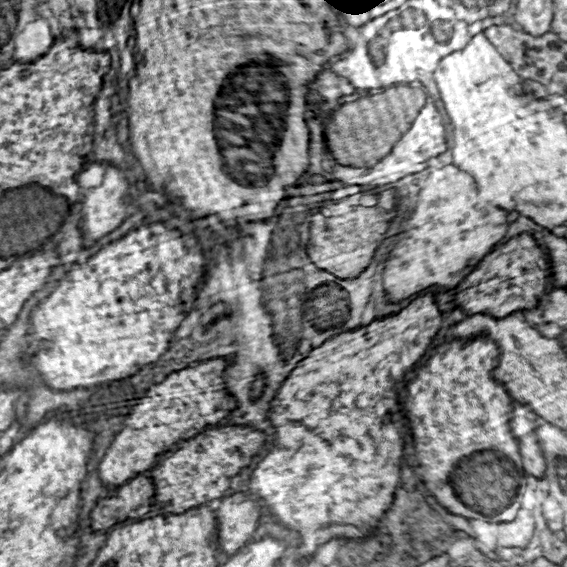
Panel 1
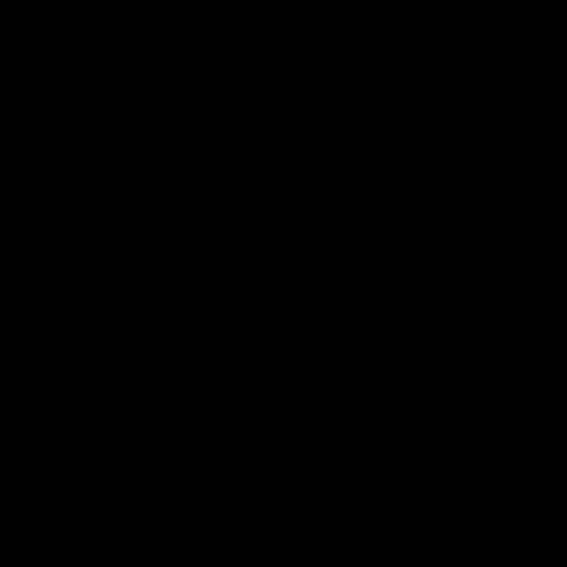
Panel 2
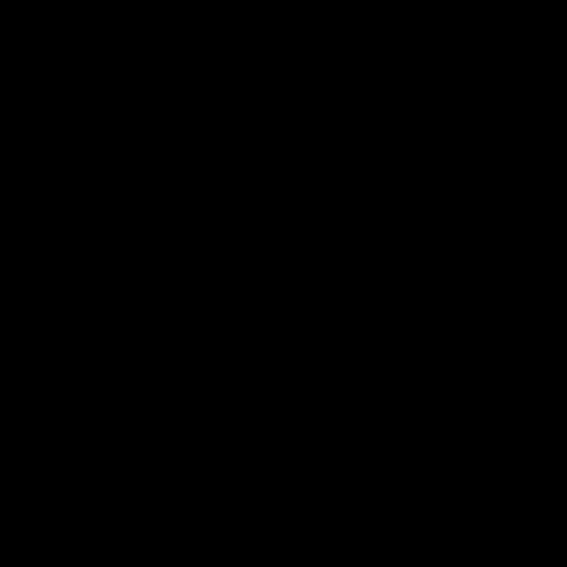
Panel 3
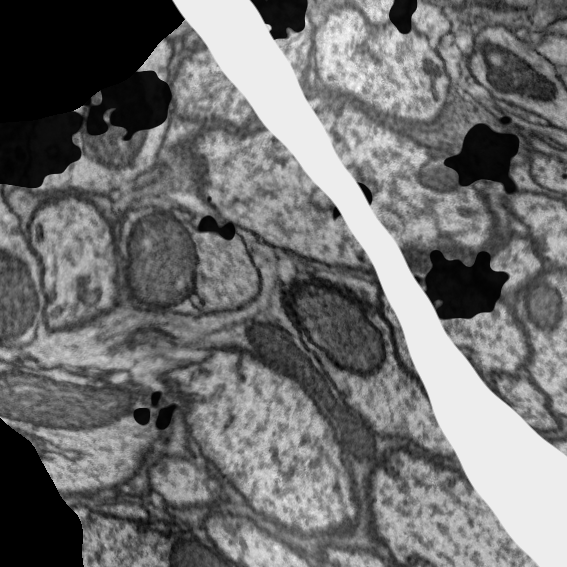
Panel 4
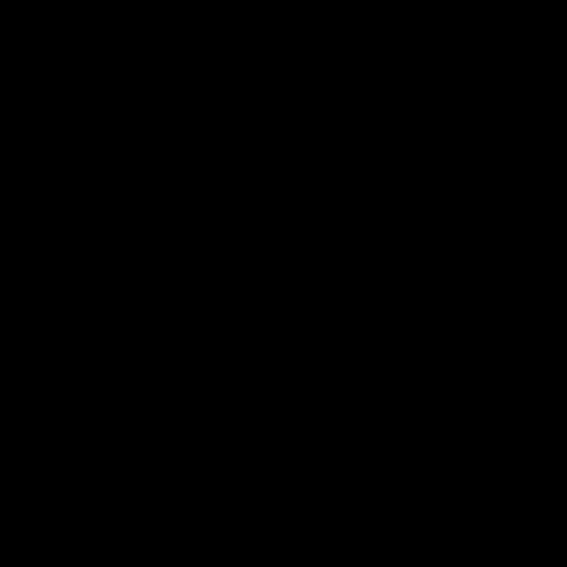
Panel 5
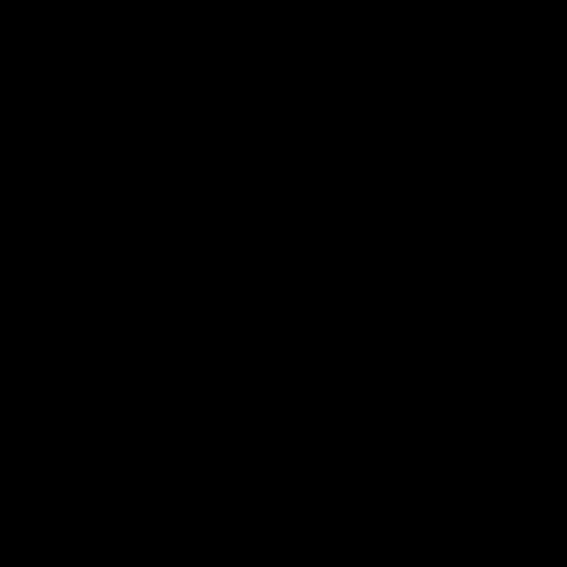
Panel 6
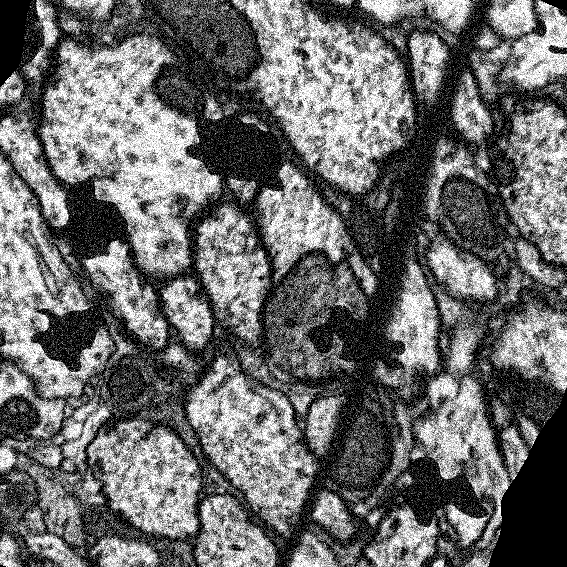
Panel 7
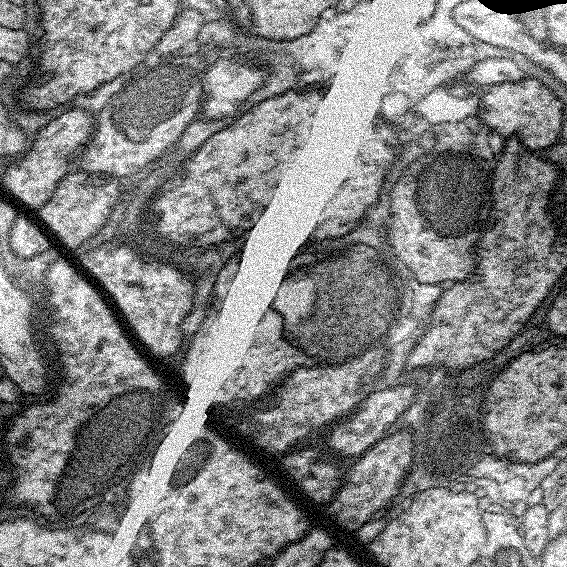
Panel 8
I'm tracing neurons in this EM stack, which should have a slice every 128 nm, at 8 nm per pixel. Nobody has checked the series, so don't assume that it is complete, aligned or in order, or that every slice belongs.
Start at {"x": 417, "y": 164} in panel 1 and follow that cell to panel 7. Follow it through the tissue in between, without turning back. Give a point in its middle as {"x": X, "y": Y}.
{"x": 404, "y": 544}

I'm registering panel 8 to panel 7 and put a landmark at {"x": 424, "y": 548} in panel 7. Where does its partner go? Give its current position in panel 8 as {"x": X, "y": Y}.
{"x": 506, "y": 98}

